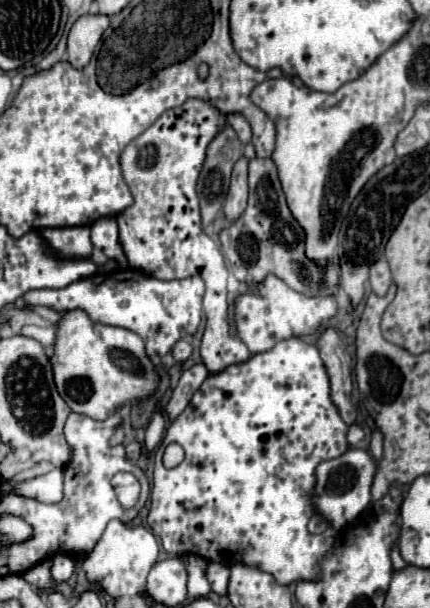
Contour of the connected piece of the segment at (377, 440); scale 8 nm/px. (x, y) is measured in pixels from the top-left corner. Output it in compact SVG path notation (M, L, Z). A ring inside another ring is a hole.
M375 431L373 433L373 437L371 437L371 455L373 455L373 459L375 461L379 461L381 459L381 455L383 455L383 435L379 433L379 431Z

